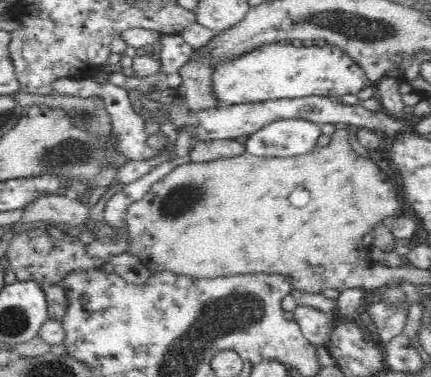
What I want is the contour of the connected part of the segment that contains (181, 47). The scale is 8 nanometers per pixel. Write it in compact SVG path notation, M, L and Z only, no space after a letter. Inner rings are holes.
M162 34L159 38L161 47L160 73L178 73L180 68L192 56L194 49L186 44L181 34Z

